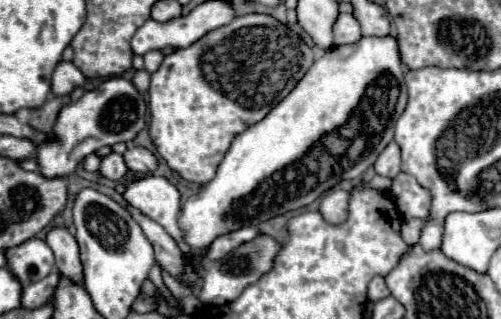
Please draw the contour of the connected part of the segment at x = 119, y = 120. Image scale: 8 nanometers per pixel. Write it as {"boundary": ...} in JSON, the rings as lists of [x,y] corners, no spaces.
{"boundary":[[[111,77],[103,81],[97,89],[87,91],[77,103],[71,103],[61,109],[59,119],[53,127],[53,135],[57,135],[57,139],[39,145],[35,151],[35,161],[39,165],[41,175],[49,179],[67,177],[93,151],[105,145],[133,141],[135,135],[145,127],[145,113],[147,105],[131,81],[123,77]]]}

